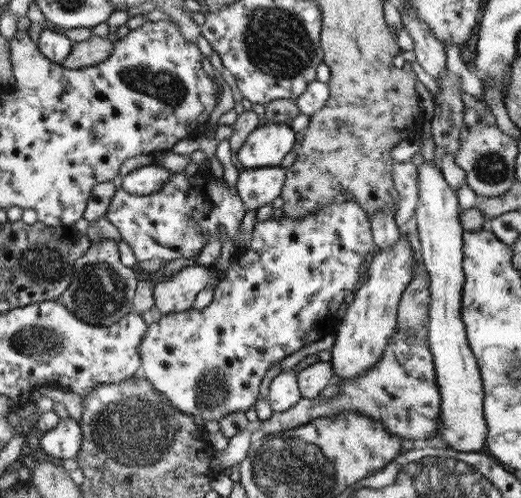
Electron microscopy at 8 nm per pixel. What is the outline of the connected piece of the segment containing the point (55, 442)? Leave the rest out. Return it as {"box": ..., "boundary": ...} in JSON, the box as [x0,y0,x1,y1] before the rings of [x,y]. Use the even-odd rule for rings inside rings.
{"box":[40,417,83,458],"boundary":[[[70,417],[61,421],[40,437],[40,449],[50,457],[76,458],[83,443],[83,429],[80,423]]]}

